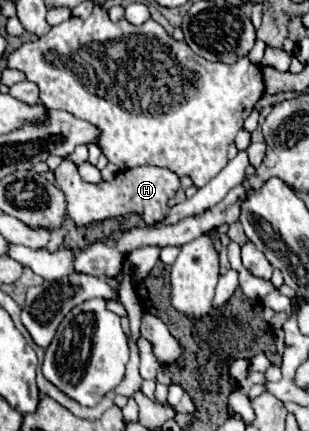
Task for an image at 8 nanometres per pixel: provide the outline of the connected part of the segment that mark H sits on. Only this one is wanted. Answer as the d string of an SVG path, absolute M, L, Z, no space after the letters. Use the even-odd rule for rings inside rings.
M62 161L54 171L56 185L64 191L68 201L68 215L78 227L86 227L90 223L98 223L112 217L124 217L128 213L138 213L146 225L160 223L164 215L168 215L168 201L180 189L180 177L170 169L162 167L136 167L118 173L114 181L100 181L100 183L84 183L78 175L78 169L70 161Z

